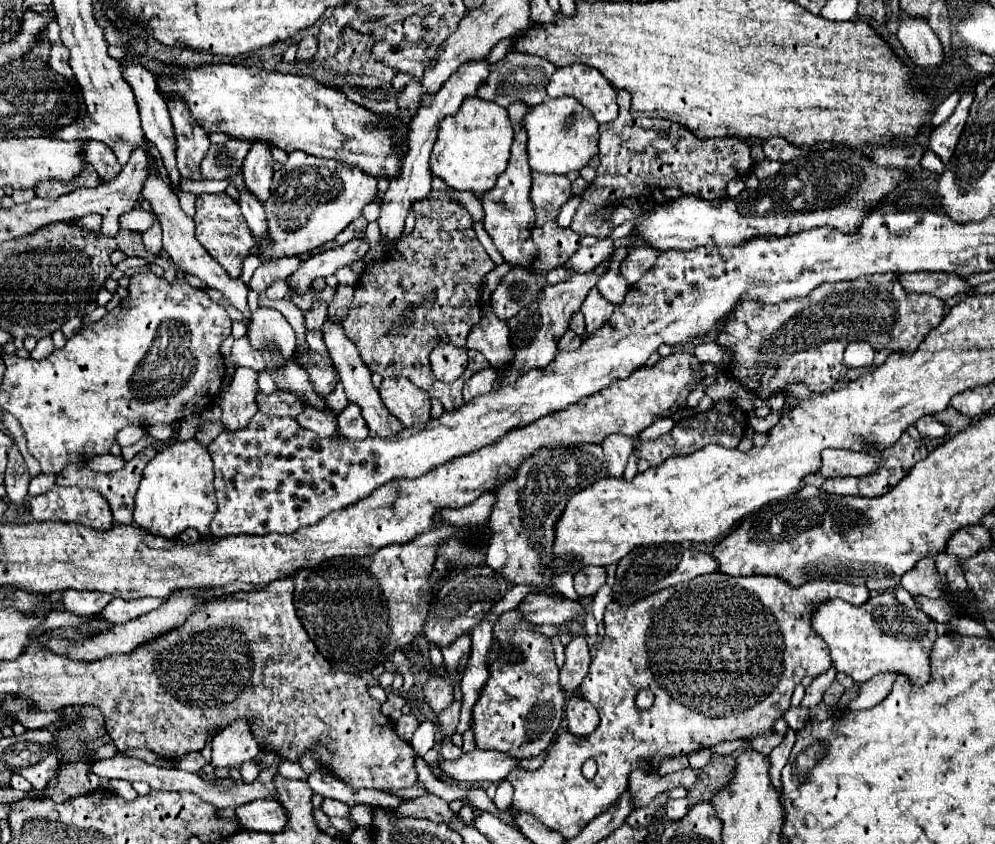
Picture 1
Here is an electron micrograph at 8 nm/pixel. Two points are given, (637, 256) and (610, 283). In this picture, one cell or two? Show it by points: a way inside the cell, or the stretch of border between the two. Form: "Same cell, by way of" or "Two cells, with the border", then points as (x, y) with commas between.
Two cells, with the border (627, 248), (627, 255), (621, 262), (620, 271), (630, 286)

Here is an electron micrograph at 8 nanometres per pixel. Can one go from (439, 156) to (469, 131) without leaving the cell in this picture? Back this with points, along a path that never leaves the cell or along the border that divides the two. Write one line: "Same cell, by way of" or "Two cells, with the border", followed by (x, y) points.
Same cell, by way of (455, 145)

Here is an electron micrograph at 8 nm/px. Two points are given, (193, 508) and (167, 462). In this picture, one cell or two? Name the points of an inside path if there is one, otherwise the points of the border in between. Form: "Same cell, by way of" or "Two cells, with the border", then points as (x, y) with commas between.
Same cell, by way of (189, 482)

